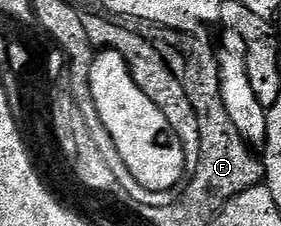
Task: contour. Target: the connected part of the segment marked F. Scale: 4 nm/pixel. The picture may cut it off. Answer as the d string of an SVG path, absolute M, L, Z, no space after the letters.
M147 21L133 22L132 29L145 41L150 41L156 51L168 63L172 75L180 79L184 91L188 91L188 103L196 111L196 119L200 123L200 159L193 166L181 197L222 197L222 205L227 205L236 195L248 191L252 187L263 184L264 161L261 156L253 157L252 146L240 135L236 123L232 123L232 115L228 115L228 107L224 107L222 98L222 76L218 66L218 53L210 50L206 41L201 41L194 33L181 33L179 29L169 29L163 25L153 25Z

